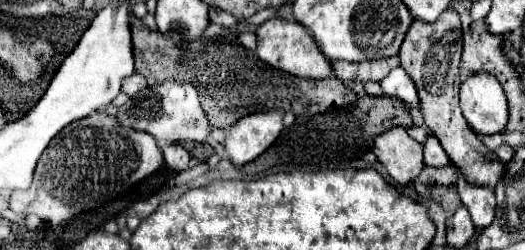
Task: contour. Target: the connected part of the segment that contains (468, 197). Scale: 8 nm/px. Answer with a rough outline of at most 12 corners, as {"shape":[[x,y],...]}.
{"shape":[[463,177],[459,189],[475,227],[495,217],[493,189],[471,185]]}

